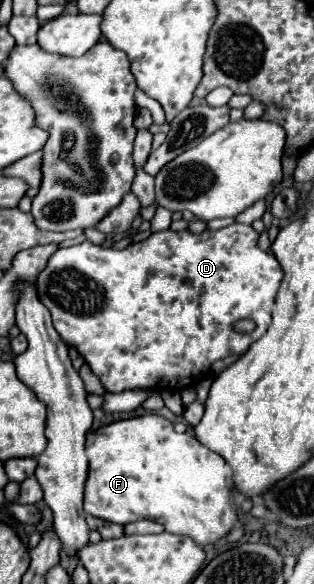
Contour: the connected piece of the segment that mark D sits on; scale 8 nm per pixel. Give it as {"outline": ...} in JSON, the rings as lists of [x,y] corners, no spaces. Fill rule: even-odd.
{"outline":[[[232,223],[218,231],[206,229],[200,235],[188,229],[166,229],[122,251],[84,241],[58,249],[50,257],[36,281],[36,291],[40,301],[50,309],[60,337],[78,349],[106,391],[184,389],[204,377],[214,361],[244,353],[270,325],[274,297],[282,281],[282,267],[274,255],[258,249],[258,237],[250,225]],[[240,319],[252,319],[256,329],[250,335],[236,333],[232,325]]]}

